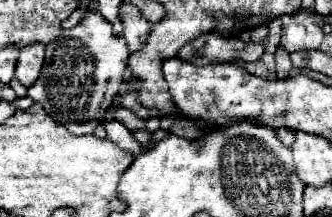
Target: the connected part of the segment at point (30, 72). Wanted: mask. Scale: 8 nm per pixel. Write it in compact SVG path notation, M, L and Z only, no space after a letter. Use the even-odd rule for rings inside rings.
M42 43L28 45L20 51L18 61L16 61L16 79L24 87L30 87L38 79L42 63L44 63L44 51L46 47Z

